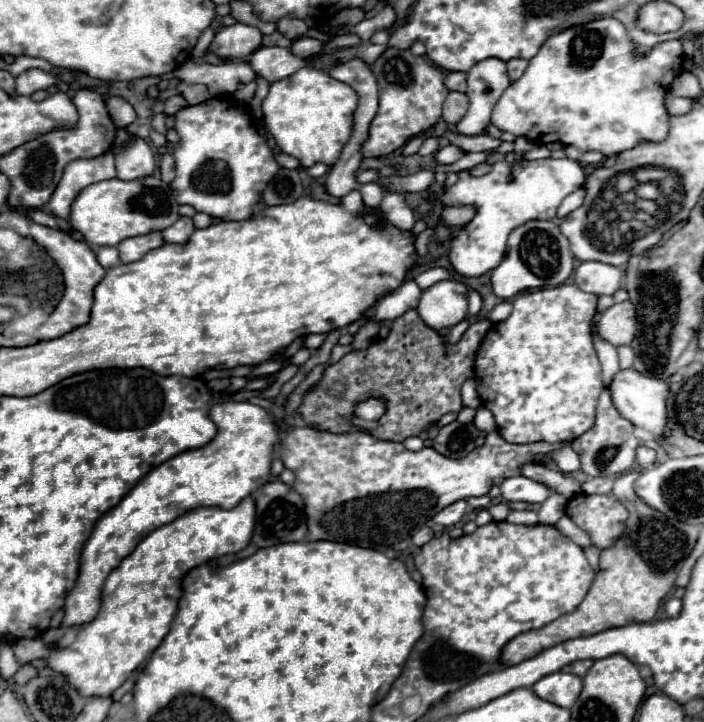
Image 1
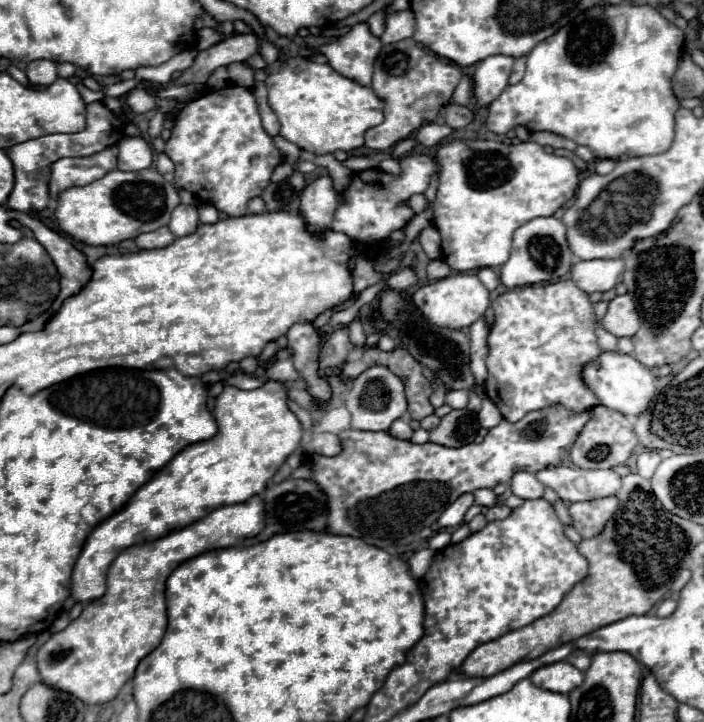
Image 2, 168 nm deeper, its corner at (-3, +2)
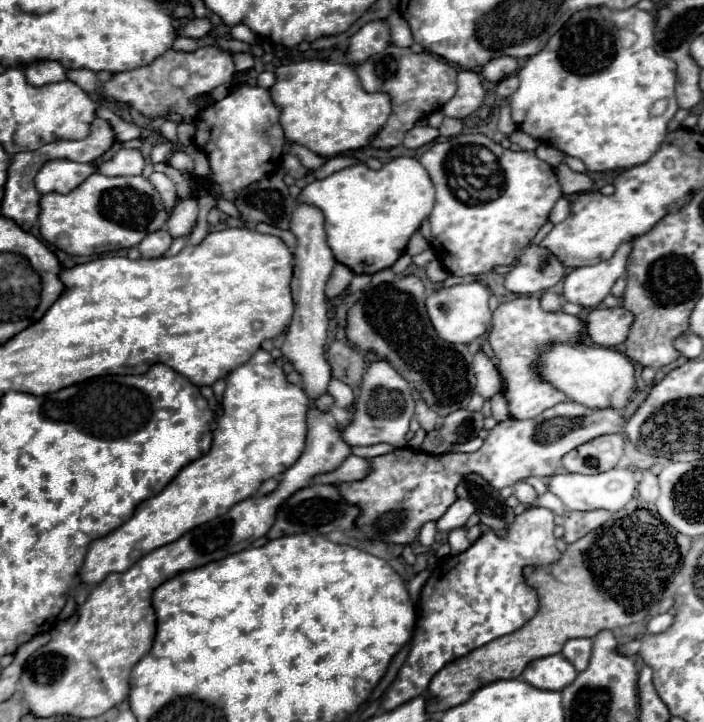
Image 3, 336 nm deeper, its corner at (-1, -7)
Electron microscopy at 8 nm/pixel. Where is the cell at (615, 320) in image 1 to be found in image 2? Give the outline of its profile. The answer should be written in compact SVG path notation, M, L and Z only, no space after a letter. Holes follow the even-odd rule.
M628 294L610 300L602 326L616 338L624 338L624 336L632 338L640 328L640 316L636 312L634 300Z

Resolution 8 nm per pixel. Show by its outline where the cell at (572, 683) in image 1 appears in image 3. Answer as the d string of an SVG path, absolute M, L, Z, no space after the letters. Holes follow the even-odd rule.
M556 653L556 655L534 659L524 669L522 679L538 689L562 691L564 685L570 685L576 679L576 669L562 653Z

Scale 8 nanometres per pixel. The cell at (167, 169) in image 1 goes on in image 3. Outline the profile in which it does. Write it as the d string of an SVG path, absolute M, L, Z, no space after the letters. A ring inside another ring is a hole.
M152 173L150 175L150 183L156 187L156 191L160 193L160 199L162 199L162 205L164 209L170 213L178 201L176 197L176 187L172 183L170 177L166 177L164 173Z

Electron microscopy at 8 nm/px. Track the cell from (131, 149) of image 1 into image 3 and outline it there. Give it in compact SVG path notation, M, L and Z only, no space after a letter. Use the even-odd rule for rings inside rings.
M120 149L112 159L102 161L98 171L108 177L116 175L140 175L144 169L144 157L138 149Z

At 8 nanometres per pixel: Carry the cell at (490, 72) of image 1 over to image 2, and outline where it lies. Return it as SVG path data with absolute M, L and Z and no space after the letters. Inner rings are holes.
M488 56L478 62L472 74L474 80L474 98L480 108L488 108L500 92L508 86L514 58L510 56Z

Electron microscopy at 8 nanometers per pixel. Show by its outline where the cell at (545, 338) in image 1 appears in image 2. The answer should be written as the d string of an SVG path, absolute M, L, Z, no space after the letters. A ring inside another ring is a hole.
M572 280L522 286L500 294L492 302L492 310L496 320L488 336L488 380L484 382L484 390L488 398L500 406L500 412L508 422L518 422L530 410L548 406L564 406L566 410L578 414L598 404L598 398L582 378L584 366L602 354L594 334L594 304L586 292L582 292Z

